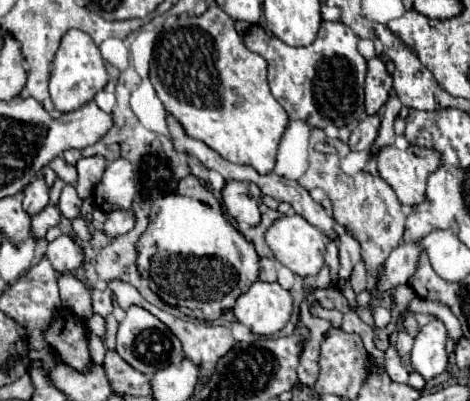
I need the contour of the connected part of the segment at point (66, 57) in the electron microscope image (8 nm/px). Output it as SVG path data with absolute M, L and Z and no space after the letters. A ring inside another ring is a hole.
M70 29L60 43L60 49L52 61L52 75L50 75L50 97L54 107L62 113L74 111L88 103L104 85L108 83L108 73L104 67L104 59L100 49L90 39L88 33L80 29Z

